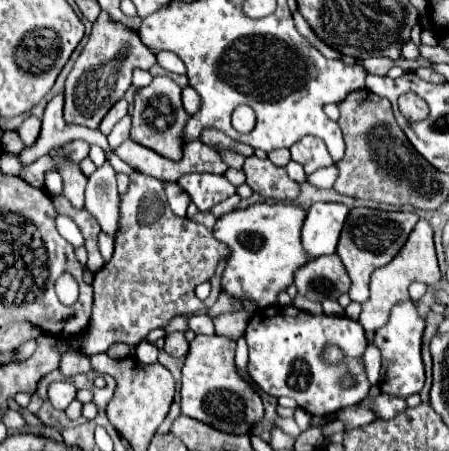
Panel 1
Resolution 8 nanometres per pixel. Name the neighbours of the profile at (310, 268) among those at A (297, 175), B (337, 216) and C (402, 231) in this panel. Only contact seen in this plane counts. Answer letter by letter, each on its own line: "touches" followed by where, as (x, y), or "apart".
A: apart
B: touches (323, 255)
C: touches (345, 270)

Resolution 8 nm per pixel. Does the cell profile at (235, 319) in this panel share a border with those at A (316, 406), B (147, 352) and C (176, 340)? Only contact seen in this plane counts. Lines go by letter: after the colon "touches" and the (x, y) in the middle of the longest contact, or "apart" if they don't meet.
A: touches (247, 324)
B: apart
C: apart

